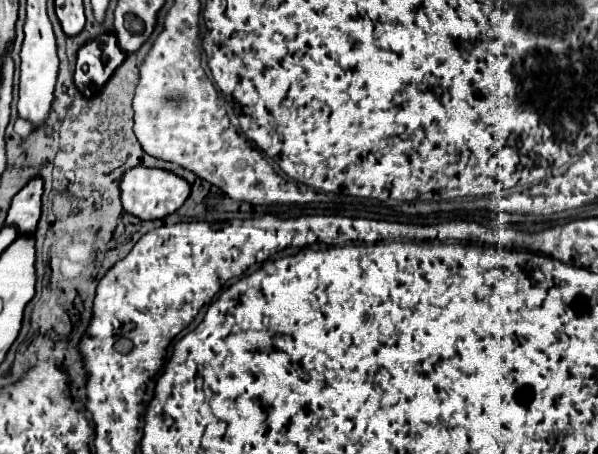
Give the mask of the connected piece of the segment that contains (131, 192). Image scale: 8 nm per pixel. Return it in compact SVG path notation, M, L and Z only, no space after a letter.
M132 168L122 176L120 192L122 192L122 206L126 212L138 216L140 220L158 220L158 218L166 218L168 214L184 206L184 202L190 196L190 184L168 170Z

